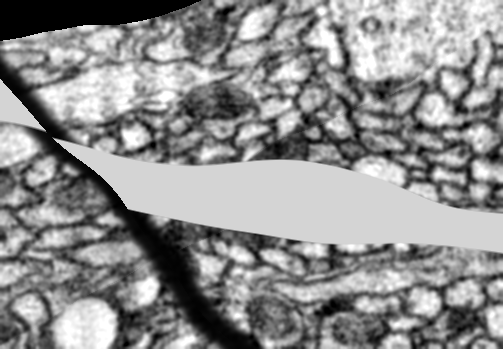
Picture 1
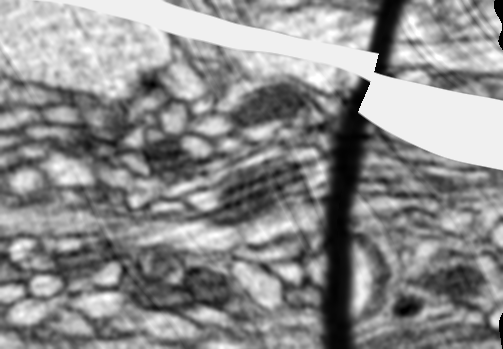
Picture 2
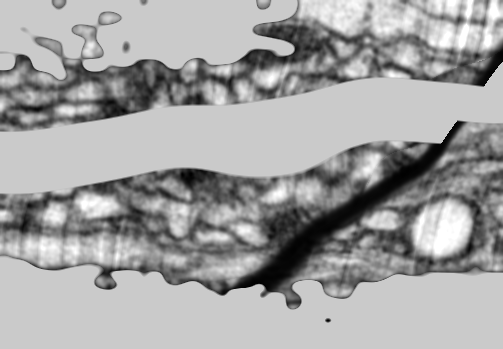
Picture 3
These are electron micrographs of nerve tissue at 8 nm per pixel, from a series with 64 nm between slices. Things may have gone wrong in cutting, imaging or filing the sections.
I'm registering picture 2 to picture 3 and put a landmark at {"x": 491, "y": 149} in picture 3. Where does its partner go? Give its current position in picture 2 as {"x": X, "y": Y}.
{"x": 386, "y": 184}

